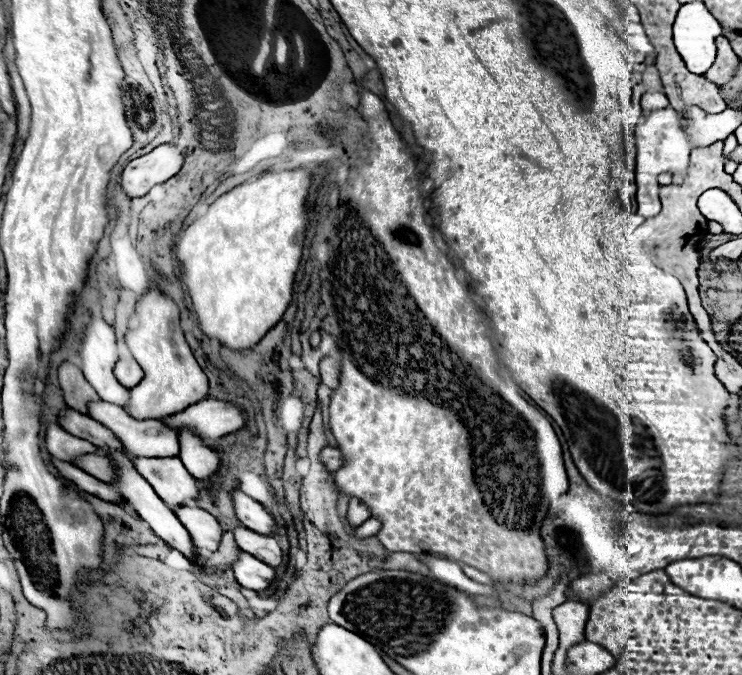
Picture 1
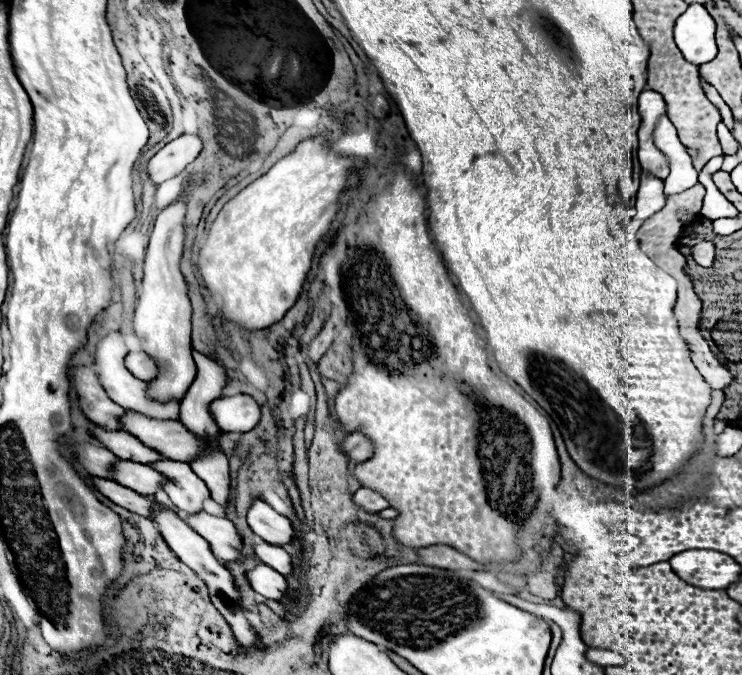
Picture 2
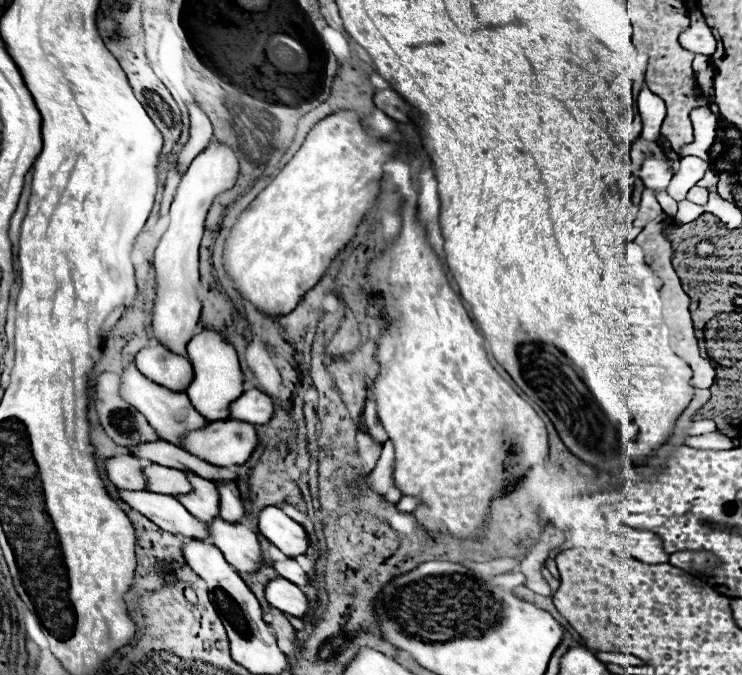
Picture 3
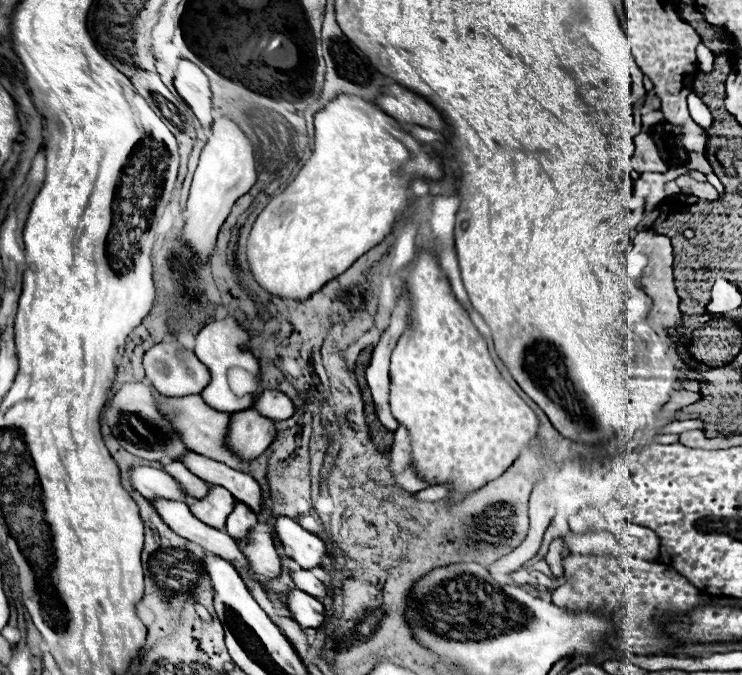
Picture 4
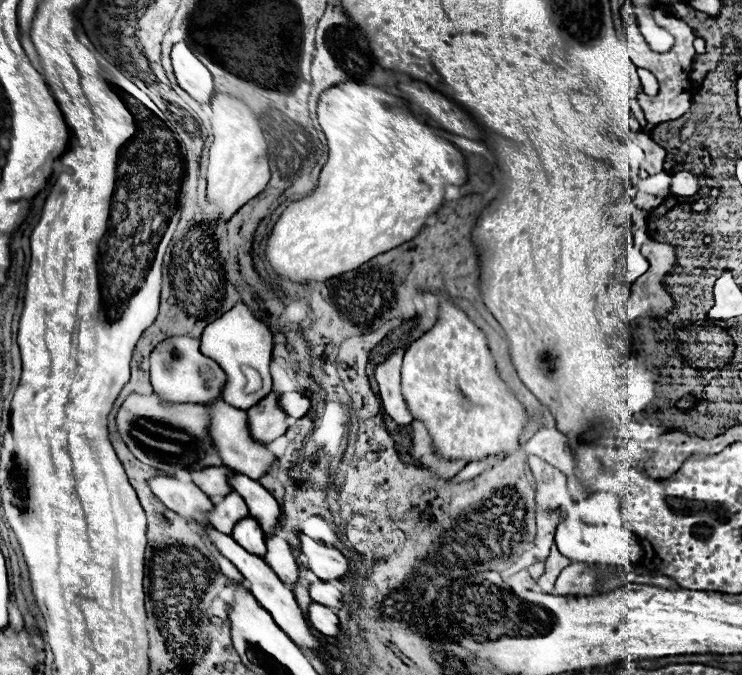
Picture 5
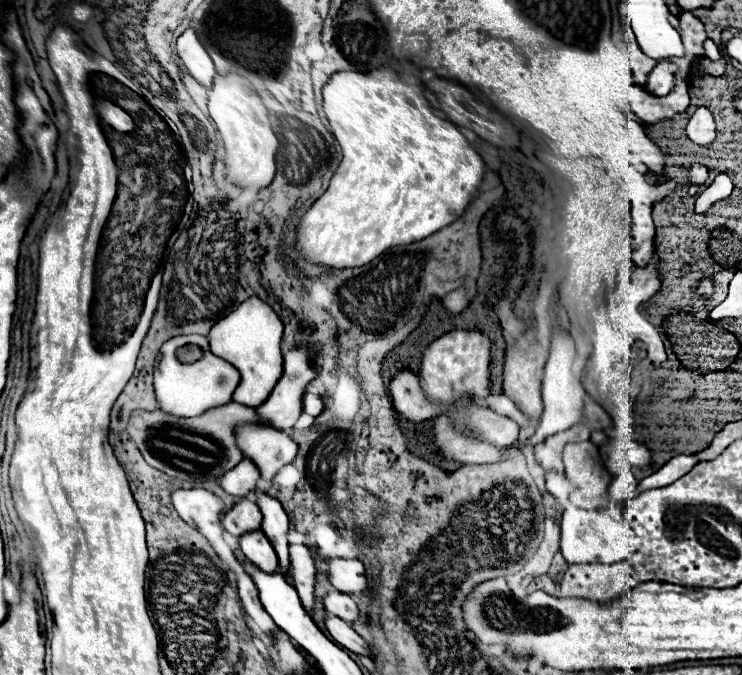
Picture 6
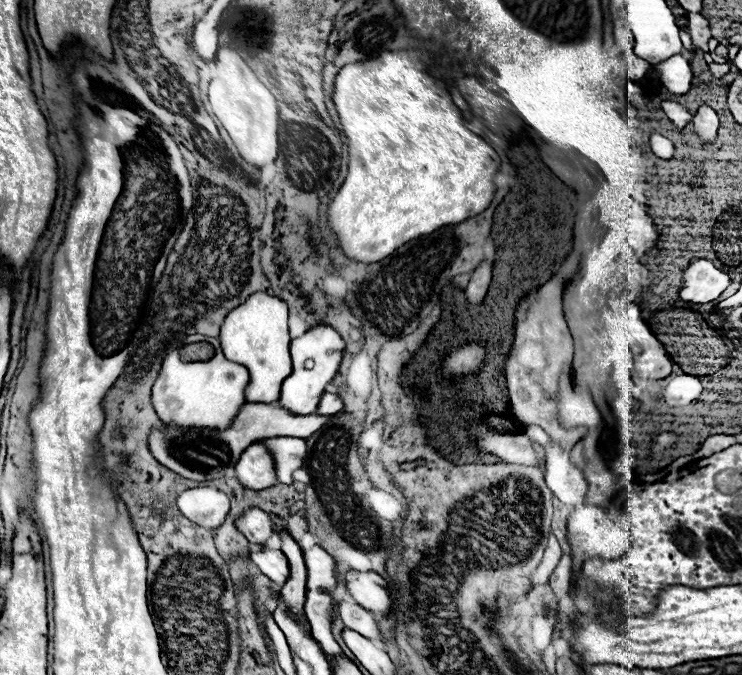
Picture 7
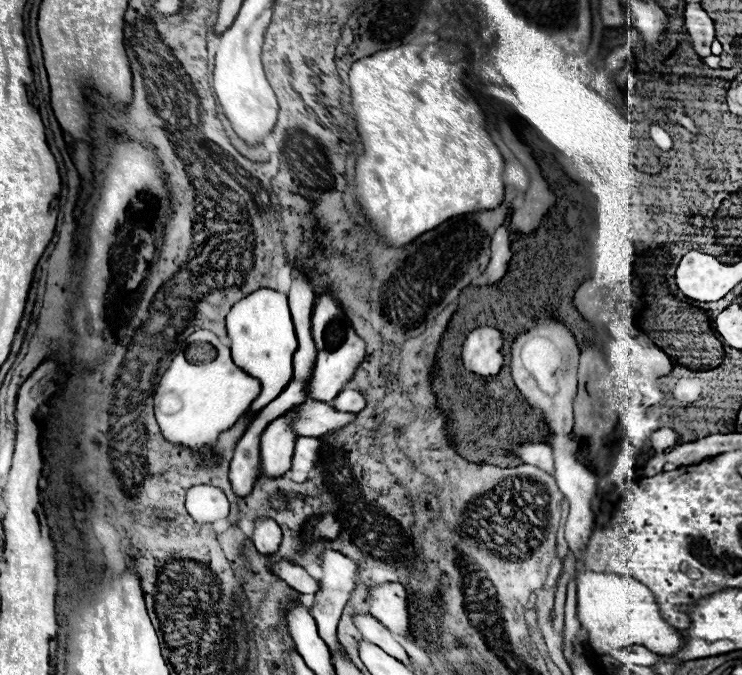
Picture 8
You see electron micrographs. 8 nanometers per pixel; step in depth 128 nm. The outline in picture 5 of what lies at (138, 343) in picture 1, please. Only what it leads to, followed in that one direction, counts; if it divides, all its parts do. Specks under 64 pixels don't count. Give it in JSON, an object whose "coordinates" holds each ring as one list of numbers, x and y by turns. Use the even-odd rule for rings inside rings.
{"coordinates":[[214,92,210,100,210,120,214,142,210,146,208,164,208,200,220,208,222,218,230,218,248,200,258,196,270,180,270,164,266,156,268,140,262,134,258,116,246,102,232,94]]}

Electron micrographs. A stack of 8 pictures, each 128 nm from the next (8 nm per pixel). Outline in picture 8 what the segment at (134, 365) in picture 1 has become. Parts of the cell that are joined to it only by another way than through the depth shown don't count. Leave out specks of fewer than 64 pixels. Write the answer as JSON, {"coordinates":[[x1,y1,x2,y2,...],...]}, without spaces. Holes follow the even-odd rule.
{"coordinates":[[198,330,190,336,190,342,210,342,218,350,216,360,212,364,194,366,188,364,184,354,180,352,172,360,170,368,166,370,154,392,154,412,162,436,170,444,190,450,202,450,204,446,214,448,218,436,230,430,256,400,260,392,260,382,234,366,230,358,230,348,222,344,214,332]]}

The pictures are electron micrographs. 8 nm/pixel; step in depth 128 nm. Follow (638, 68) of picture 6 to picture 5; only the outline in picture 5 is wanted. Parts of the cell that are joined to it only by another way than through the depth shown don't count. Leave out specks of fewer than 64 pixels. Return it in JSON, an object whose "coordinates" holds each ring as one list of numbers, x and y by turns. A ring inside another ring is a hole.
{"coordinates":[[654,8,656,12,652,12,652,16,656,18,658,24,662,24,666,30,670,30,676,38,676,44,670,52,664,52,664,54,658,54,658,52,652,52,648,48,648,44,644,42,644,38,640,36,638,32,638,24,636,24,636,18,624,18,624,26,626,26,626,34,628,34,628,40,630,40,630,46,638,52,638,56,634,56,634,64,638,68,646,68,650,70,658,82,660,82,660,92,658,96,642,96,642,98,636,98,640,108,644,110,644,116,650,124,660,124,660,122,668,122,668,120,678,120,680,116,684,116,688,110,690,110,690,104,692,104,692,80,690,80,690,70,692,70,692,60,696,56,696,50,694,50,694,30,678,20,678,18,668,18,664,16,658,8]]}

